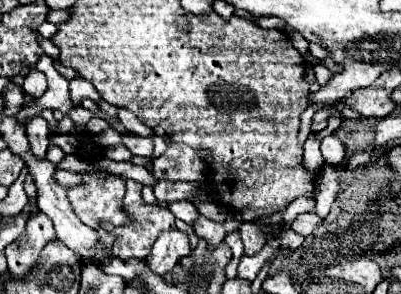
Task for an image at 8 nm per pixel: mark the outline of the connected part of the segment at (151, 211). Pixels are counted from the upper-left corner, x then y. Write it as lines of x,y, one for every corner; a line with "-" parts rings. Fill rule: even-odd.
125,179
127,209
135,217
135,221
127,227
117,229
117,241
113,247
113,255
119,259
145,259
151,245
159,237
161,231
175,229
175,215
169,209
147,205
141,201
143,185

